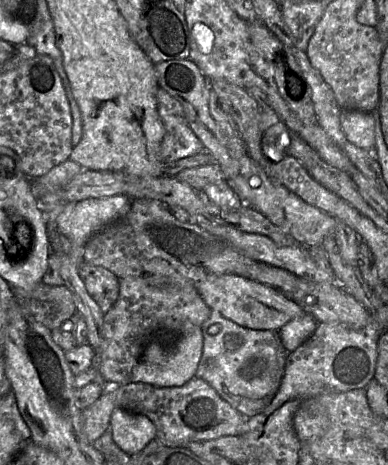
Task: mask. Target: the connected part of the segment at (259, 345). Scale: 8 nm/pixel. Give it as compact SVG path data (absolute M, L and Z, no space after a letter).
M211 310L210 317L201 326L203 351L195 377L212 386L224 401L247 419L253 418L267 407L280 385L285 351L272 330L239 327L227 333L219 325L212 325L224 318L219 312Z

